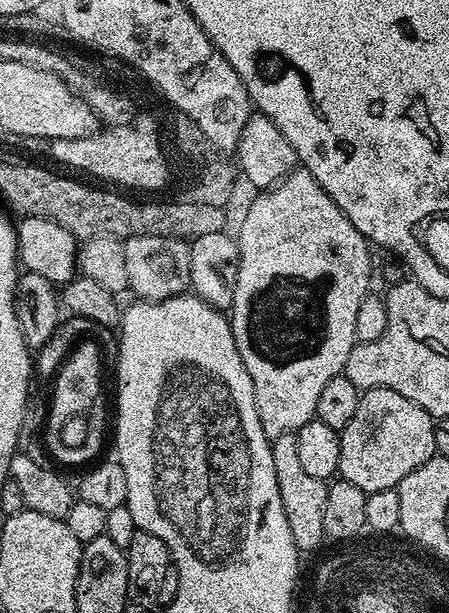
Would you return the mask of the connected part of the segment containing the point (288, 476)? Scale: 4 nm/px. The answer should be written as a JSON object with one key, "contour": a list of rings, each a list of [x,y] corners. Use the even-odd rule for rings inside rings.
{"contour":[[[290,431],[277,437],[271,444],[273,469],[277,469],[277,494],[283,506],[283,519],[289,521],[293,541],[301,553],[315,551],[325,543],[325,497],[328,484],[310,475],[301,466],[301,452],[297,450],[297,437]]]}

